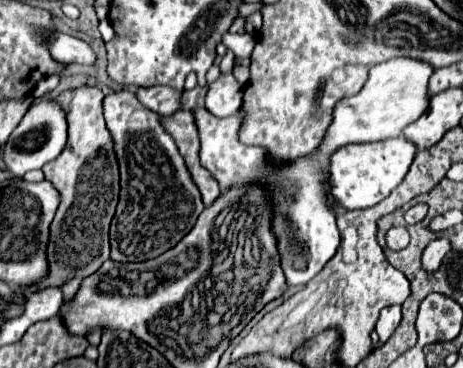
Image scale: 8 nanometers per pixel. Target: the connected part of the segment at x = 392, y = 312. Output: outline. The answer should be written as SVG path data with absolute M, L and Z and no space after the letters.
M387 306L385 310L381 310L379 320L375 324L375 332L379 334L379 344L373 344L373 348L381 346L393 334L399 322L401 322L401 306Z

